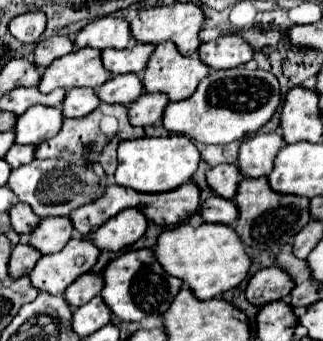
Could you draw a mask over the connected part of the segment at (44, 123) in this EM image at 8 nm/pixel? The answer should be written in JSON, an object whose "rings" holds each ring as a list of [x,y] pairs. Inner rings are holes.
{"rings":[[[33,106],[17,118],[17,144],[41,144],[63,126],[63,112],[59,106]]]}

